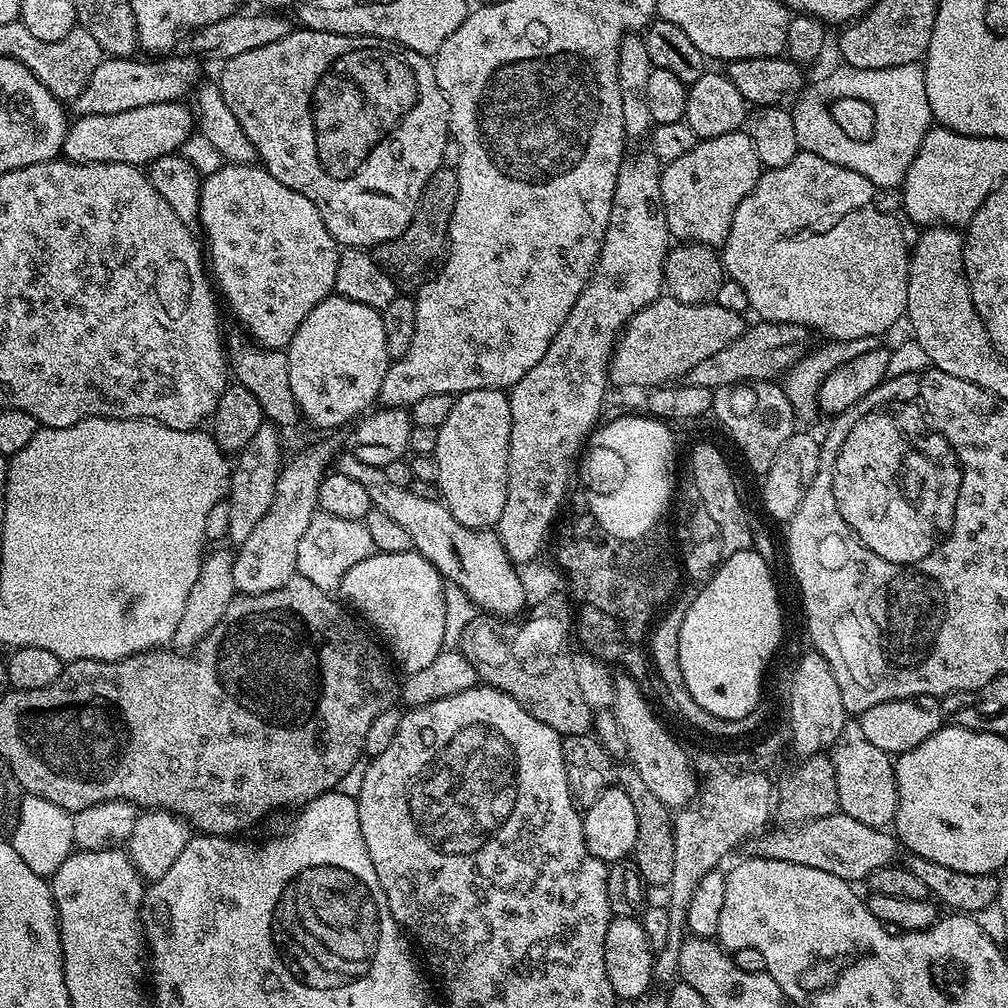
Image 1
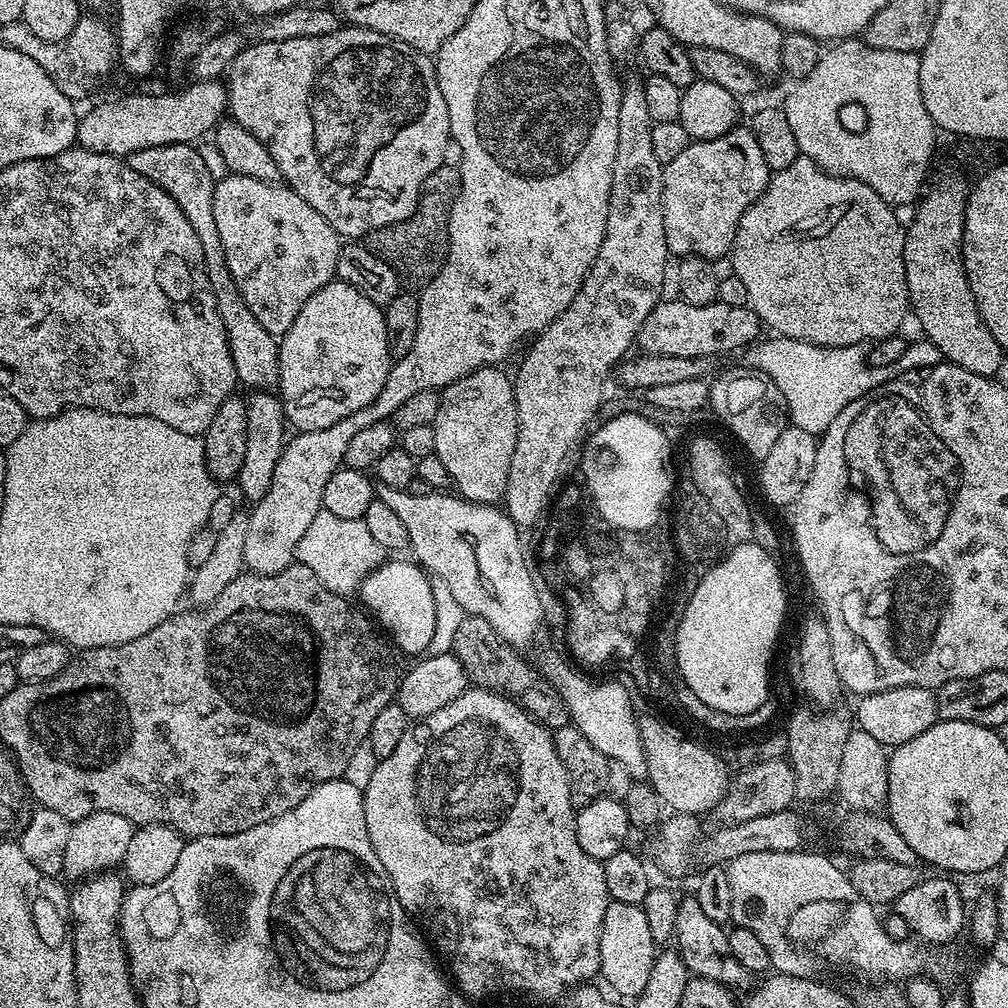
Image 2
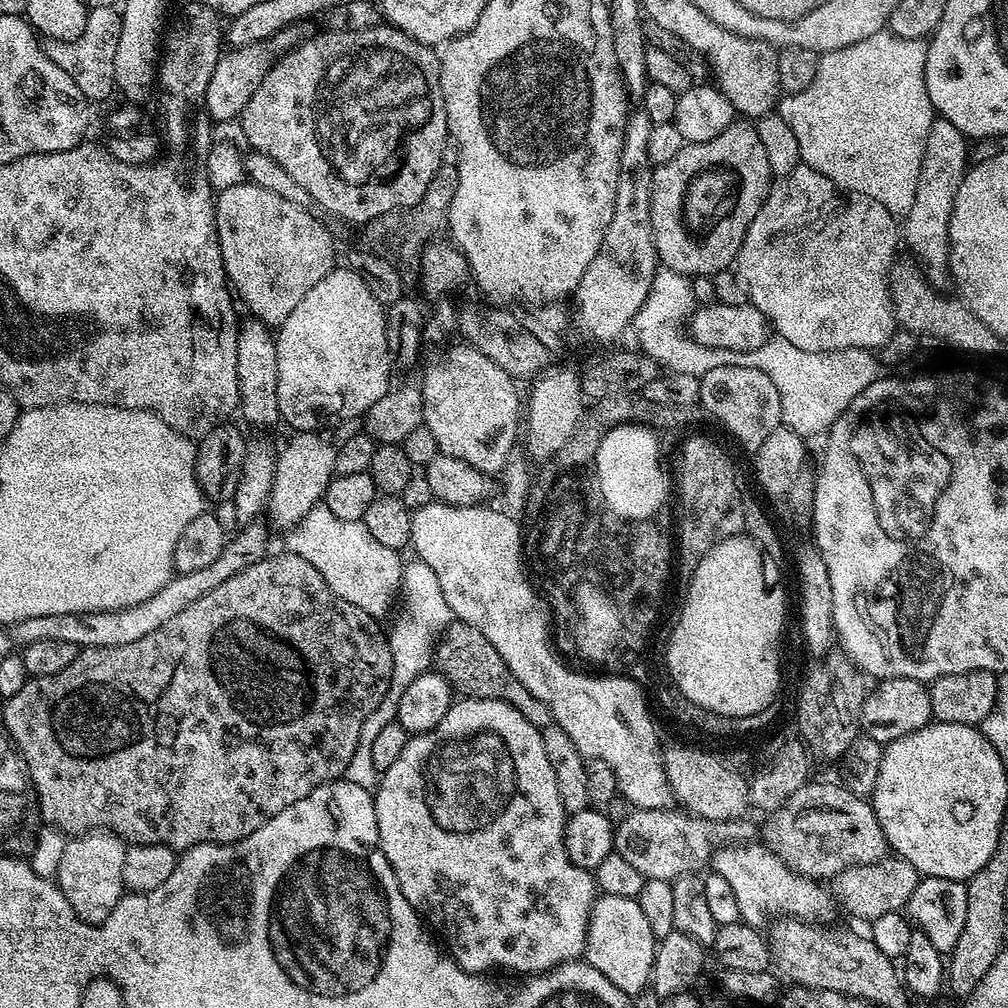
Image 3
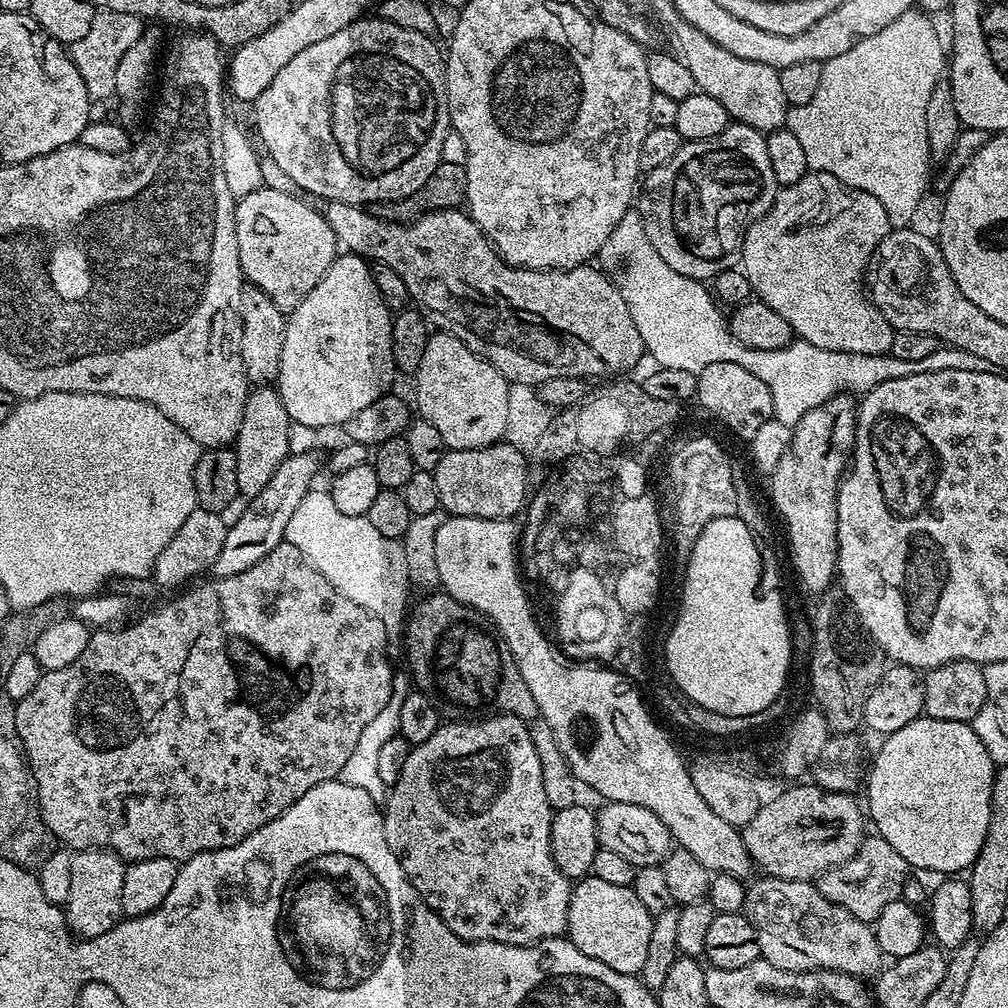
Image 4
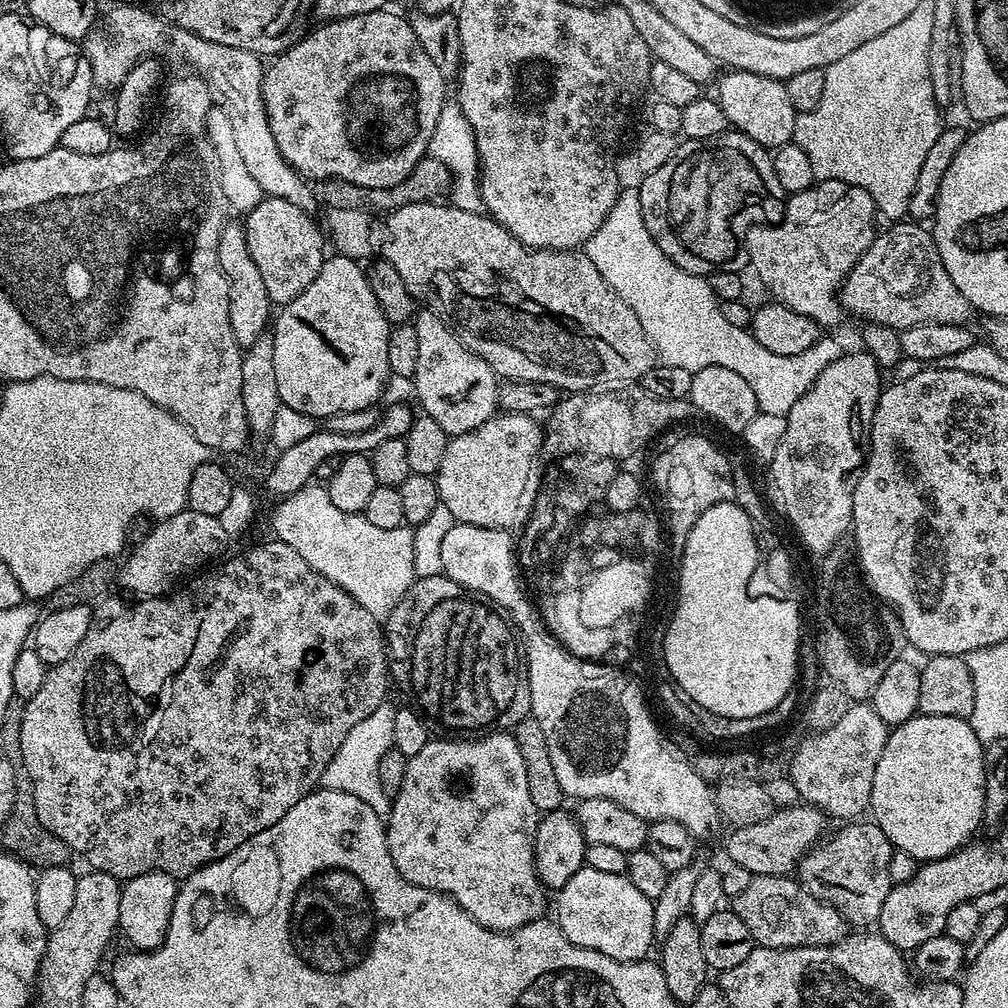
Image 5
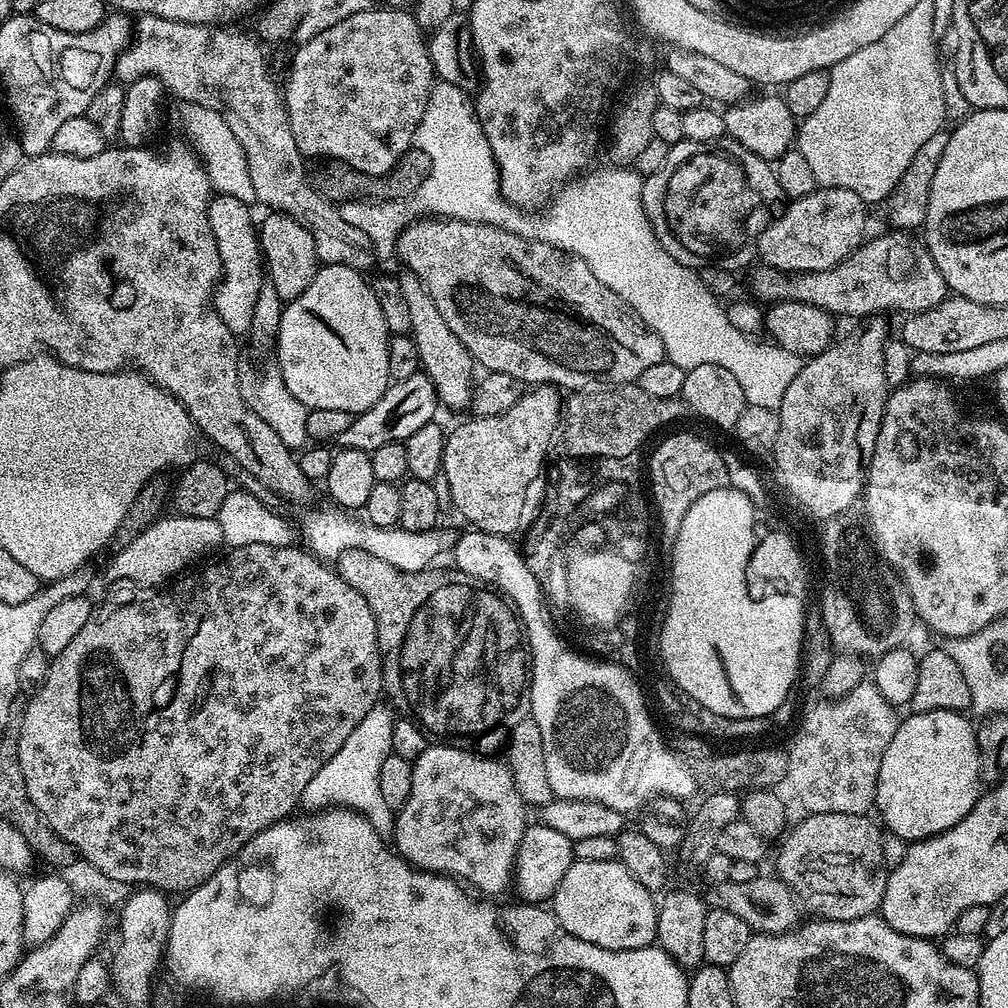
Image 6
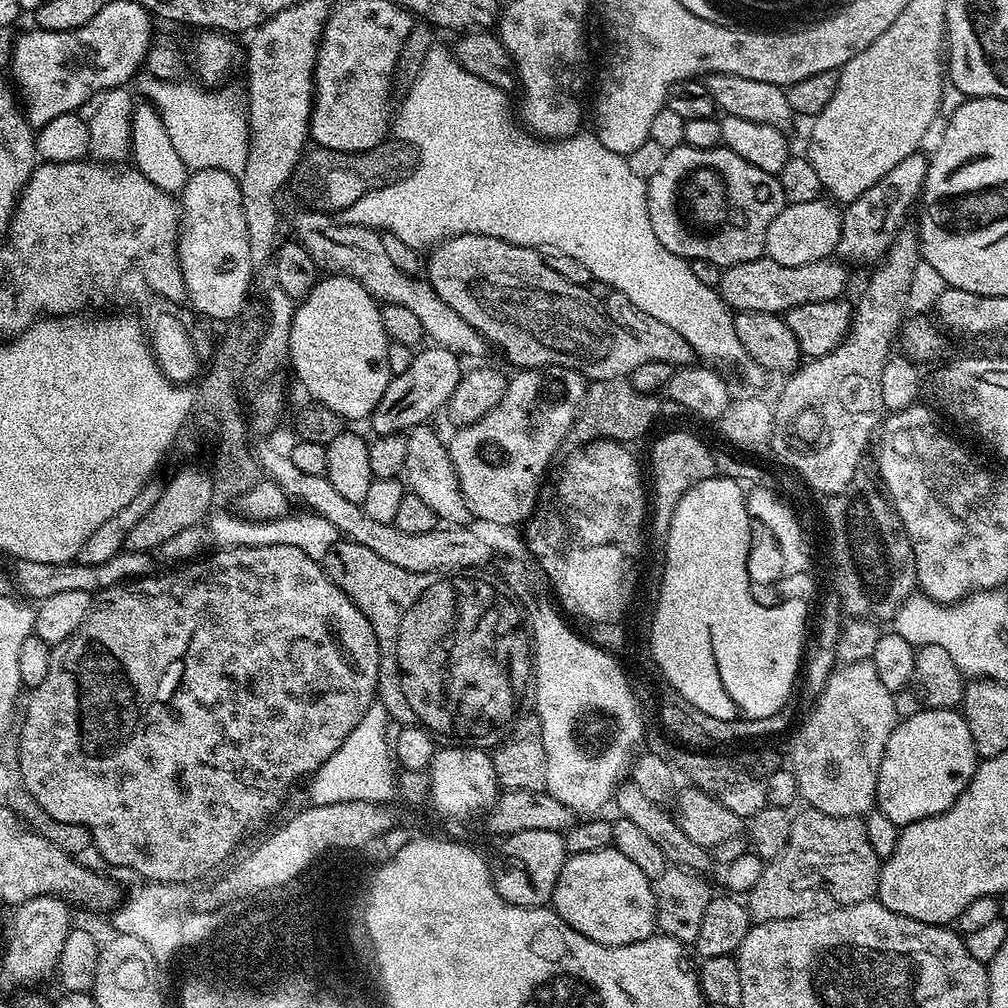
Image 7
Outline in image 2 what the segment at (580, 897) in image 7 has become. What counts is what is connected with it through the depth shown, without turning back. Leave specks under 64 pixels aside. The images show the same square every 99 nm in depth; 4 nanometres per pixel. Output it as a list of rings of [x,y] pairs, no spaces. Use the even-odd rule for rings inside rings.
[[[609,902],[602,918],[602,930],[600,931],[600,970],[599,975],[617,992],[615,995],[630,996],[636,998],[646,986],[646,980],[650,977],[653,960],[658,953],[658,946],[652,940],[650,925],[646,922],[646,914],[639,904],[627,904],[626,902]]]

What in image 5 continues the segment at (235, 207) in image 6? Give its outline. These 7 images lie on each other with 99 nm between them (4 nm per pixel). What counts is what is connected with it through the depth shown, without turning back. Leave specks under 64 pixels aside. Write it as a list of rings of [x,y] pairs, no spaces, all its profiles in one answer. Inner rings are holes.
[[[225,223],[224,229],[220,232],[218,258],[228,279],[230,290],[230,326],[234,330],[234,338],[240,343],[241,349],[247,350],[256,339],[265,335],[269,327],[270,301],[266,294],[266,282],[262,282],[262,273],[258,270],[258,266],[254,266],[254,258],[248,249],[248,233],[243,223]]]

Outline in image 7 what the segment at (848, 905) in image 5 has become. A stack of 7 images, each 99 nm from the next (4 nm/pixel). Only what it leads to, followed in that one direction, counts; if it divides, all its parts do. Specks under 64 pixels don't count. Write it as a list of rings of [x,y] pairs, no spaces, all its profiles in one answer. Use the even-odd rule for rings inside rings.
[[[809,806],[804,810],[793,815],[786,846],[765,863],[761,880],[746,894],[748,915],[757,924],[811,913],[817,907],[816,892],[820,891],[837,905],[871,900],[876,896],[882,861],[874,854],[870,838],[866,838],[863,819],[831,816]]]

